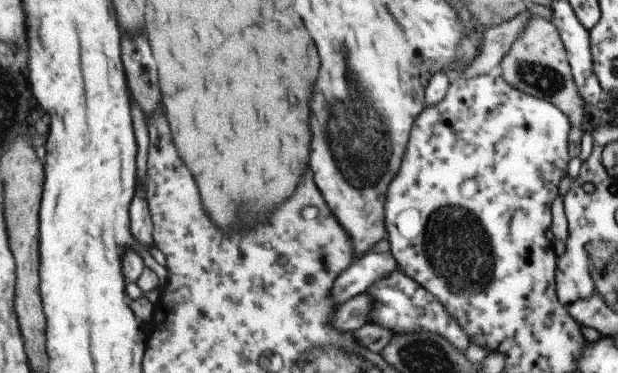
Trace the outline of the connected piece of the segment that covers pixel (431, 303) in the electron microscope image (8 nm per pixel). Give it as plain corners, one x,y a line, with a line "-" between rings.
400,269
393,270
383,279
376,279
375,285
367,287
367,294
373,299
368,313
368,321
385,328
393,334
409,334
423,330
444,337
459,352
464,352
469,345
469,338
446,312
442,303
437,301
425,287
417,285
414,278

